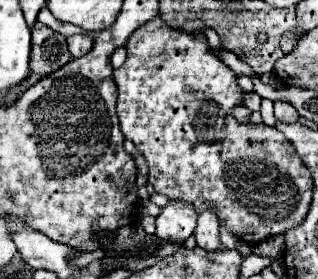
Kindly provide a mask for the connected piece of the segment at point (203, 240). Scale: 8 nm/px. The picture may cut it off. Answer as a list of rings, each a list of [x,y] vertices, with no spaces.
[[[206,208],[204,212],[198,214],[198,226],[194,230],[194,238],[198,242],[200,248],[204,250],[218,250],[220,244],[220,236],[218,236],[218,228],[220,228],[220,218],[216,214],[216,210]]]

